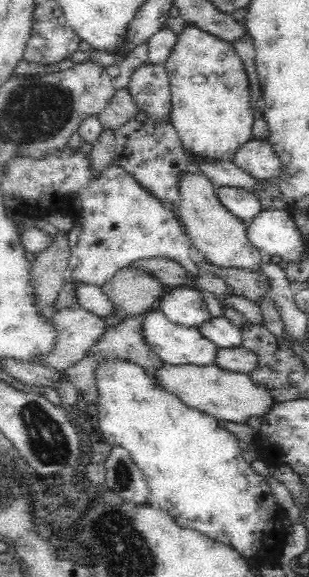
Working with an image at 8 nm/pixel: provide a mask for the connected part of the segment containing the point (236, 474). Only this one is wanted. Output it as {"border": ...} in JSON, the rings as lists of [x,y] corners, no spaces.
{"border":[[[105,355],[104,357],[96,357],[94,382],[96,382],[96,391],[98,392],[98,397],[96,397],[95,402],[98,405],[99,413],[98,437],[112,446],[118,446],[128,451],[135,465],[143,475],[147,477],[153,504],[170,514],[176,524],[184,529],[199,531],[212,538],[214,541],[229,545],[242,555],[242,557],[254,557],[254,555],[258,555],[260,549],[262,549],[262,541],[264,541],[266,533],[274,533],[274,531],[276,531],[275,527],[283,525],[283,513],[276,502],[276,498],[272,493],[272,488],[270,488],[267,478],[250,468],[250,464],[242,457],[243,444],[236,436],[224,429],[224,427],[220,427],[220,422],[218,422],[218,419],[215,417],[204,414],[198,409],[186,405],[183,401],[180,401],[179,397],[176,397],[173,393],[164,389],[159,384],[154,374],[148,372],[143,366],[138,365],[136,362],[126,361],[123,357],[105,357]]]}

